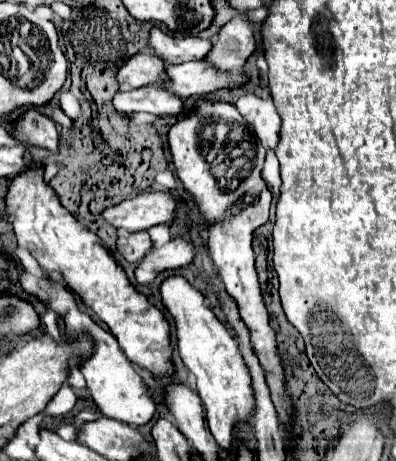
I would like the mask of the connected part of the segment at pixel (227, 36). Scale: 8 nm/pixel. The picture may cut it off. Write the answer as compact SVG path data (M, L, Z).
M237 16L219 30L217 42L211 46L211 52L207 52L203 62L213 64L213 68L223 68L223 72L239 72L253 50L253 28L245 16Z

